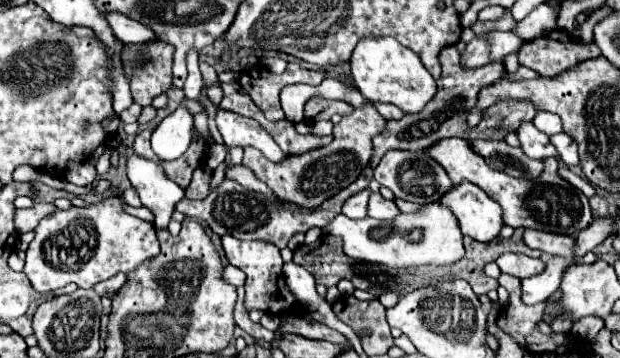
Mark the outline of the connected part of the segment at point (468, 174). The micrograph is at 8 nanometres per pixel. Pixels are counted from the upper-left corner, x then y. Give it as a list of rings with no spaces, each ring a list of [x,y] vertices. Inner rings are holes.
[[[443,138],[437,140],[433,146],[423,150],[429,154],[433,160],[437,160],[449,174],[449,178],[459,184],[461,180],[469,180],[483,188],[495,202],[501,204],[503,208],[503,222],[511,228],[533,228],[533,230],[545,230],[545,232],[555,232],[555,234],[569,234],[575,236],[583,228],[591,226],[591,208],[589,208],[589,198],[571,186],[567,180],[563,180],[557,174],[555,160],[541,160],[543,162],[543,172],[535,180],[527,178],[513,178],[505,172],[493,170],[469,144],[465,138]]]

